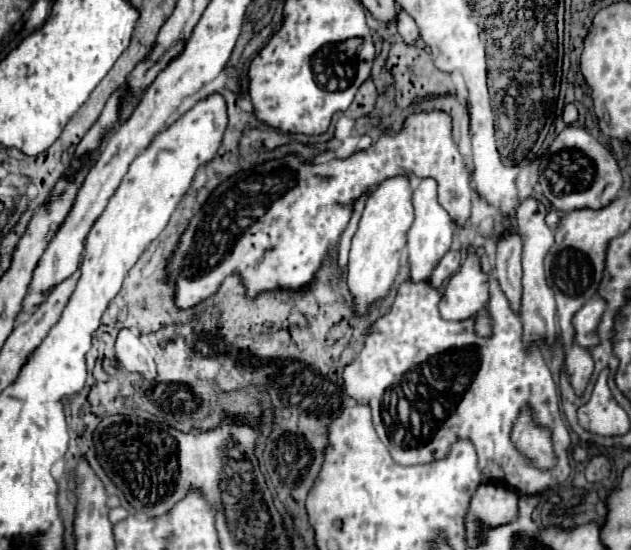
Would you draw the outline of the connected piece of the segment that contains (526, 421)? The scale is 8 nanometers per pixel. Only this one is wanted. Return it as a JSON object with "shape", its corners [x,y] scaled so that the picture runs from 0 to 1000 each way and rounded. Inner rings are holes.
{"shape":[[[838,738],[826,742],[813,771],[810,804],[854,855],[873,855],[883,844],[883,829],[876,822],[873,782],[848,764]]]}

